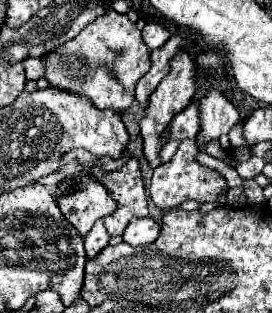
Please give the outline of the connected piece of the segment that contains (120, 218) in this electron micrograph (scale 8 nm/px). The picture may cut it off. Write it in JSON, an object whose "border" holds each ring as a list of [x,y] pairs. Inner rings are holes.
{"border":[[[130,158],[120,170],[106,172],[108,190],[118,202],[118,210],[104,218],[110,236],[122,236],[132,216],[148,216],[148,200],[144,192],[144,180],[136,158]]]}

